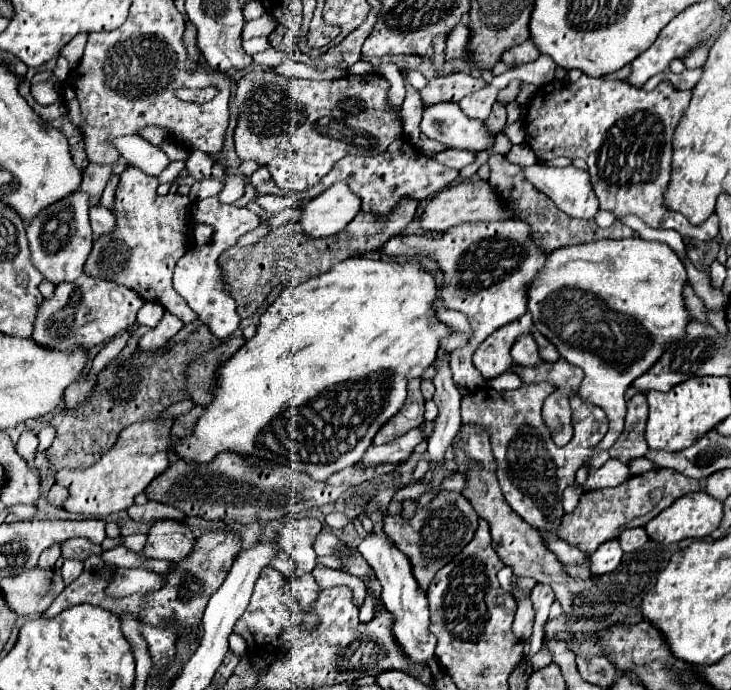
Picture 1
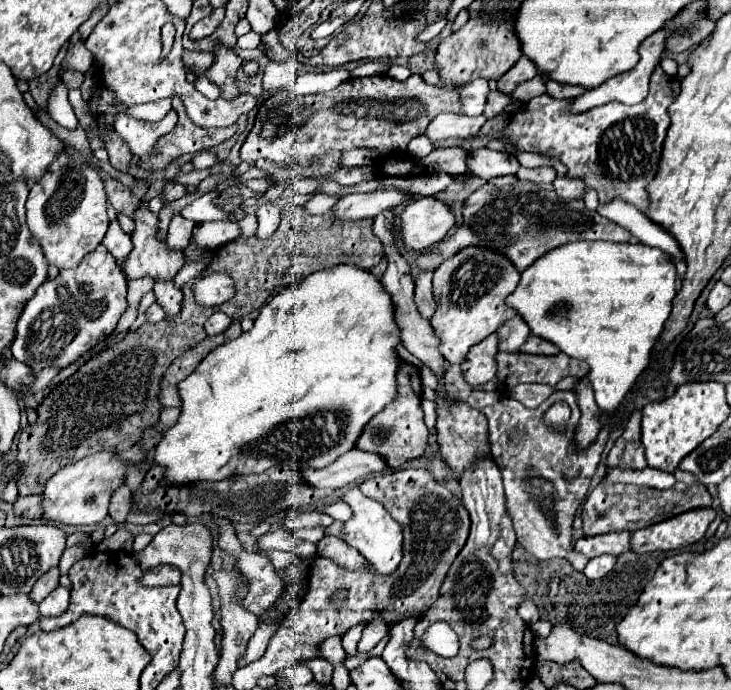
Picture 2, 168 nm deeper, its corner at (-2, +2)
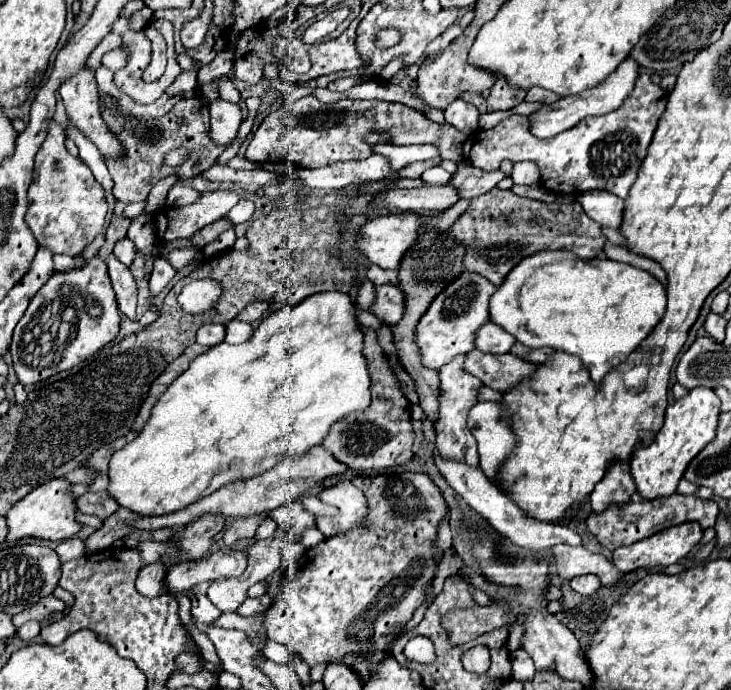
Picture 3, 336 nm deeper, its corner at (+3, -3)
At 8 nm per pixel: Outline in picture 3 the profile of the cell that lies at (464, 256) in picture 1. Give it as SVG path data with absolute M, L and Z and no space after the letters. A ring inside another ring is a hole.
M463 272L433 300L431 308L423 314L415 328L415 342L419 346L423 366L439 370L439 366L473 348L477 328L489 320L489 298L495 290L497 286L493 286L485 278L471 272Z

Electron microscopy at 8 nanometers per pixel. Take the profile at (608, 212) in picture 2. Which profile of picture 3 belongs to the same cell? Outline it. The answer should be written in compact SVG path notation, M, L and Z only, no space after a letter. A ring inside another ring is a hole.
M591 190L587 194L577 194L577 202L583 206L583 212L589 218L601 226L619 230L623 218L623 200L615 198L615 194L605 194L605 190Z

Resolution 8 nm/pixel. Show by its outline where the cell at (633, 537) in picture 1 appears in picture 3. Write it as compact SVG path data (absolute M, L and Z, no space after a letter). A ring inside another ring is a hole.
M435 448L433 450L433 456L435 456L435 464L441 472L441 476L447 480L447 484L481 516L485 518L497 532L501 532L503 536L507 536L513 544L525 548L525 550L539 550L548 549L549 546L555 546L555 544L569 544L569 546L581 546L581 538L579 534L575 534L569 526L553 526L553 524L547 524L547 522L537 522L537 520L531 520L527 518L499 488L495 488L495 484L483 474L483 470L479 466L469 466L461 460L447 460L439 454L439 450Z

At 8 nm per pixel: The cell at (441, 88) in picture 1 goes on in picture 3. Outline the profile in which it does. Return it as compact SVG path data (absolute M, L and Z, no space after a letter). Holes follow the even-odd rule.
M305 96L297 102L287 100L279 110L271 112L263 120L245 150L245 158L259 164L287 162L299 168L321 168L339 160L363 160L369 158L373 150L373 146L363 142L363 136L369 132L387 132L397 146L433 144L443 160L459 162L463 154L463 132L455 130L451 124L435 124L425 114L409 106L381 100L339 100L331 106L325 106L317 98Z

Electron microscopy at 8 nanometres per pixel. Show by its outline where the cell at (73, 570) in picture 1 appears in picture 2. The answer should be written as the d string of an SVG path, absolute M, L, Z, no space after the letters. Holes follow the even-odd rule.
M58 585L42 603L40 603L40 615L62 615L68 607L70 589Z

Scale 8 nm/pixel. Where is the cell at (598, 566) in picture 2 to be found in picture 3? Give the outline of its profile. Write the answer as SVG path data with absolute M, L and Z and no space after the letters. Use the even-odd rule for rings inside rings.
M587 574L587 576L577 576L571 580L571 588L583 596L589 596L589 594L595 594L599 590L599 578L595 578L593 574Z

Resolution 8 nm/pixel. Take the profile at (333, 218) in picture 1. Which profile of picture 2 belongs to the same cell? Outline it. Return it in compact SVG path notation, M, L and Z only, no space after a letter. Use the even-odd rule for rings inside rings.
M394 187L378 189L372 193L354 193L354 195L340 197L338 203L330 209L330 213L336 219L358 221L358 219L366 219L366 217L376 217L384 209L392 209L410 199L412 199L412 195L402 193Z

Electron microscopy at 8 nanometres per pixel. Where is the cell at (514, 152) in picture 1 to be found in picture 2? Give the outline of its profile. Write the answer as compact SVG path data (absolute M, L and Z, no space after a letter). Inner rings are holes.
M476 149L476 153L468 153L468 171L482 177L498 177L498 175L508 175L516 173L520 169L518 157L506 151L494 151L494 149Z

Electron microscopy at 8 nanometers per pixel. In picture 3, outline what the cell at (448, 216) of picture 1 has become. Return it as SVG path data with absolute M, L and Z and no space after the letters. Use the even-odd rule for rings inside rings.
M460 199L453 207L445 210L441 216L415 216L415 214L389 214L389 216L379 216L379 218L373 218L369 222L365 222L357 232L359 232L359 238L357 238L357 250L367 256L373 264L377 264L379 268L383 270L395 270L405 254L405 250L417 240L417 228L419 226L435 226L439 230L451 226L455 223L463 213L469 207L469 199Z

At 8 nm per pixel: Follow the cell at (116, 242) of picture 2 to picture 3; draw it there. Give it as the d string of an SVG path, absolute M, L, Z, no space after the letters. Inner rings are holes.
M113 254L107 256L107 266L109 266L109 278L113 284L113 290L117 294L117 304L119 310L129 318L137 320L135 308L137 308L137 284L127 266L123 266Z

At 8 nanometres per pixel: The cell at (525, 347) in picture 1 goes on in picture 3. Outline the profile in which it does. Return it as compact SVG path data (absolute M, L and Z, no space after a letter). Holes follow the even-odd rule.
M493 322L483 324L475 332L475 348L479 348L481 352L507 354L513 344L515 344L515 338L511 338L511 334L507 334L503 328L499 328Z

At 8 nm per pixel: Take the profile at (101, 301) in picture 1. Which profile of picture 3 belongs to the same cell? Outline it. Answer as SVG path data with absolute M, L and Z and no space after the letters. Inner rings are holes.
M91 258L83 268L53 274L31 300L25 316L13 332L11 356L17 378L23 386L69 370L91 354L113 342L119 332L119 310L107 266Z

